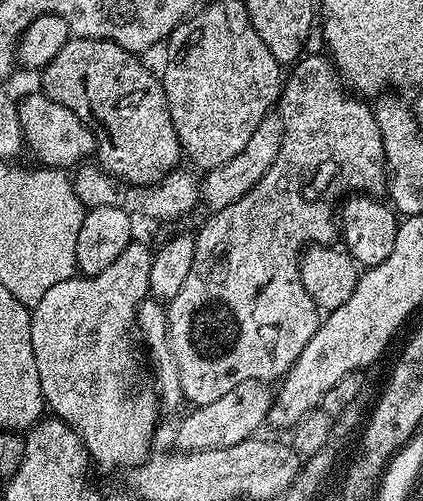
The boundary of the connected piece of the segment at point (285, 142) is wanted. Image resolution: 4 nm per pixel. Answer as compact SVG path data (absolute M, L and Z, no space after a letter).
M305 53L289 69L293 69L289 74L287 71L278 99L282 137L274 164L270 164L270 168L262 176L262 180L258 180L258 184L254 184L254 188L250 188L250 192L246 192L246 196L242 196L226 208L215 211L211 215L212 219L200 231L195 231L194 264L190 264L190 273L187 274L186 281L182 283L178 296L174 296L174 300L167 303L168 343L172 349L172 361L176 362L178 366L178 380L182 380L182 392L185 399L189 403L192 402L193 407L211 404L214 400L225 396L226 392L230 392L231 389L237 388L247 381L260 381L268 384L272 382L271 378L283 379L290 367L298 360L298 356L302 356L302 348L306 348L306 344L310 344L310 336L314 336L314 332L322 321L321 311L315 301L311 299L310 293L303 287L302 276L299 272L302 251L313 244L332 246L338 238L338 207L341 203L357 192L376 192L372 190L378 189L379 186L381 189L385 185L384 137L376 123L373 107L371 105L363 106L360 103L363 101L355 93L345 89L335 65L323 53L320 54Z

